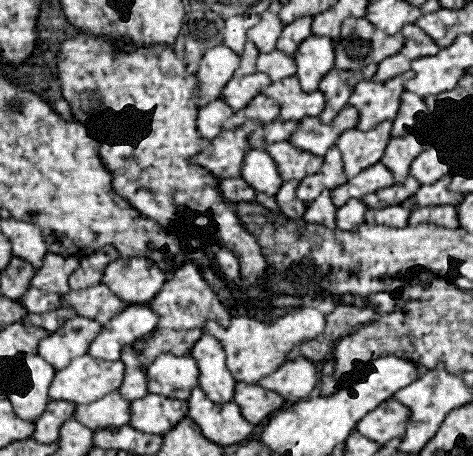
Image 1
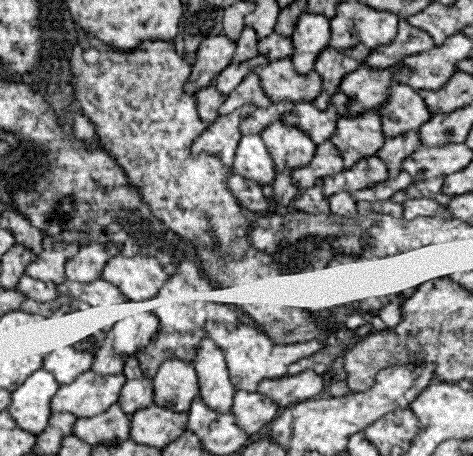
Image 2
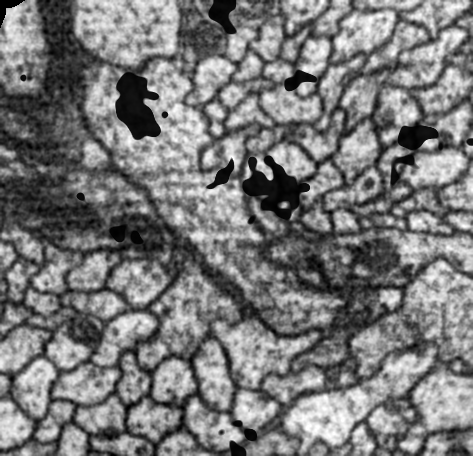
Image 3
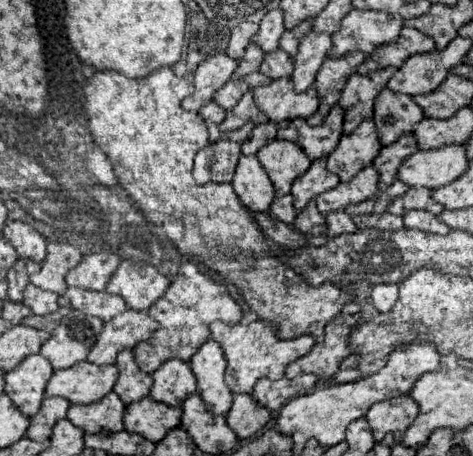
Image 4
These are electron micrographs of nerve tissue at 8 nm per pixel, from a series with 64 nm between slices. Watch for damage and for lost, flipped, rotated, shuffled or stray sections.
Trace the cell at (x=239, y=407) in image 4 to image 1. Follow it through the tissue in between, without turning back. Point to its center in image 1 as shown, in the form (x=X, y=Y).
(x=256, y=403)

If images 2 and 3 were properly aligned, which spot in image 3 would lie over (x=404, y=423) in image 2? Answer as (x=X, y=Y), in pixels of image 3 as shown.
(x=400, y=410)

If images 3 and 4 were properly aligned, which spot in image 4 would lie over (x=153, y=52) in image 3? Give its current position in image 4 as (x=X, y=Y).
(x=156, y=55)

